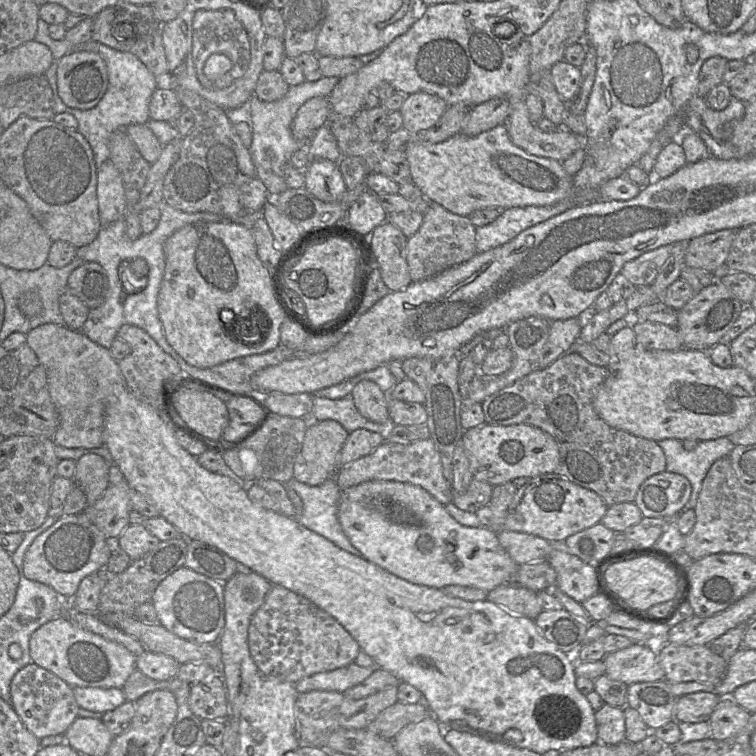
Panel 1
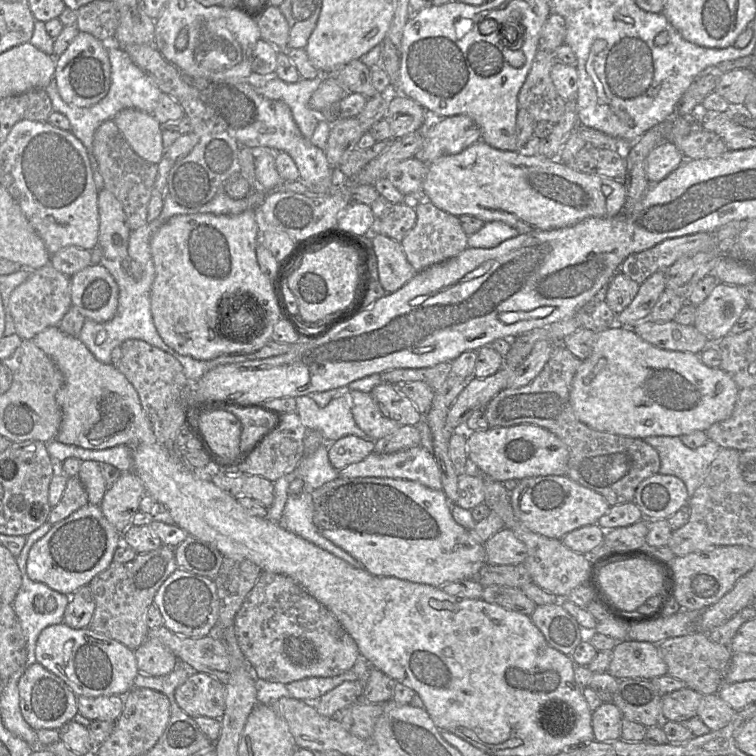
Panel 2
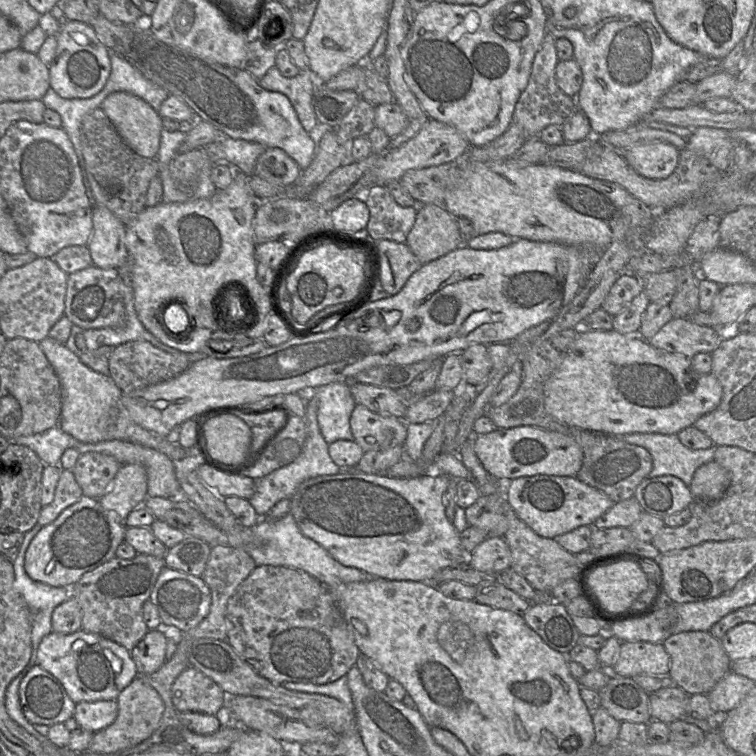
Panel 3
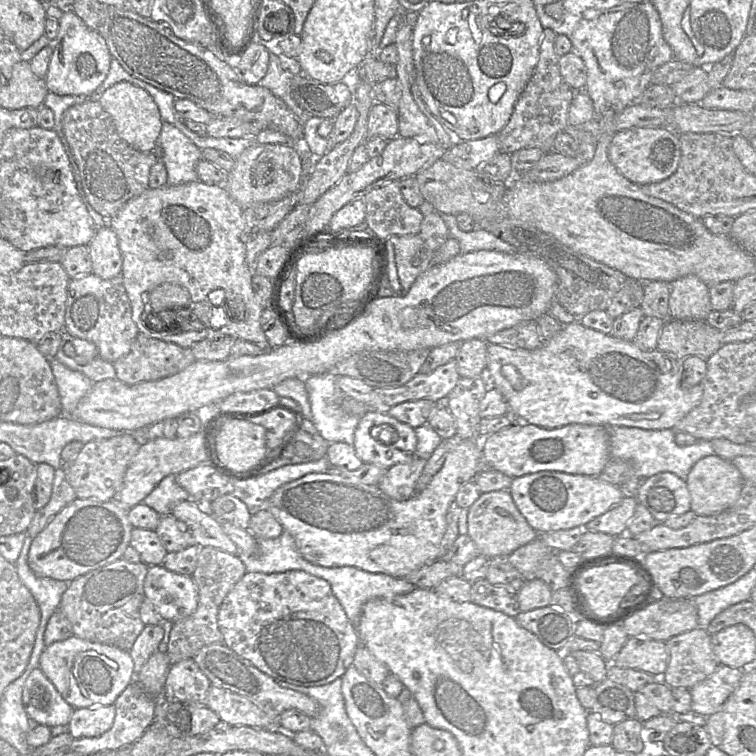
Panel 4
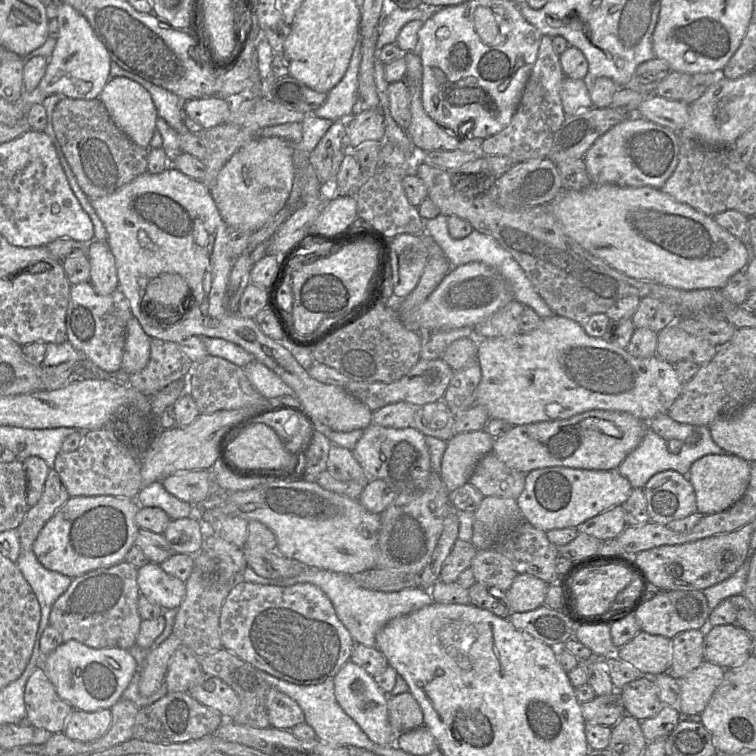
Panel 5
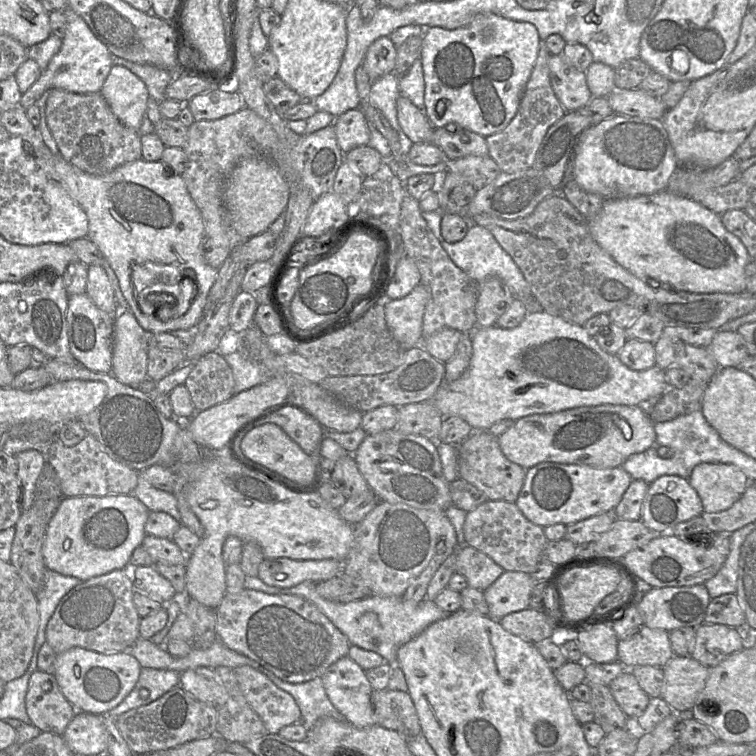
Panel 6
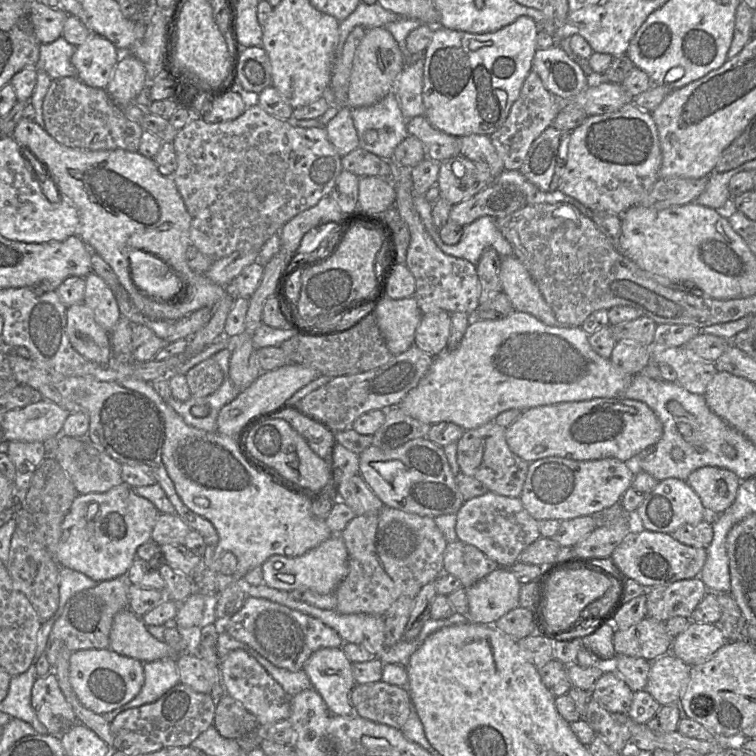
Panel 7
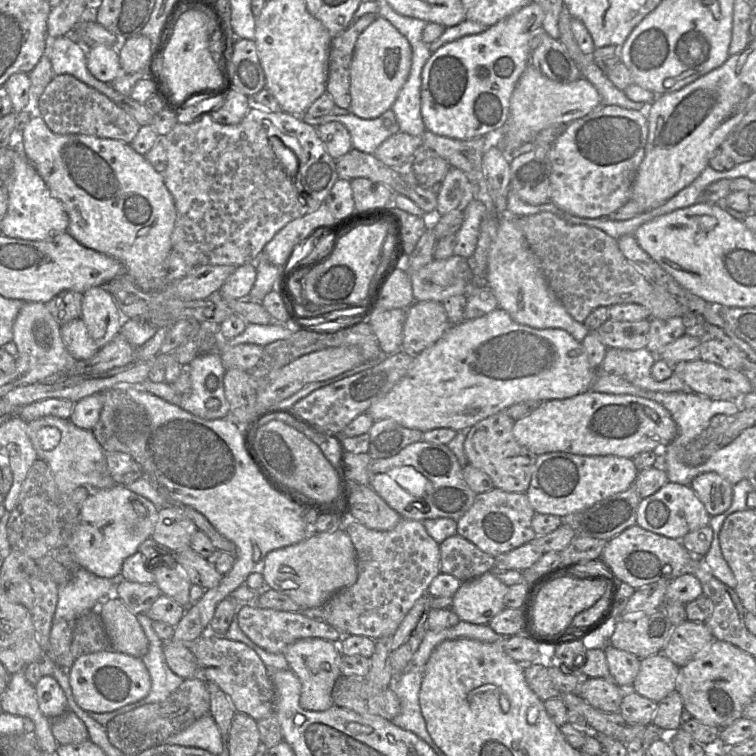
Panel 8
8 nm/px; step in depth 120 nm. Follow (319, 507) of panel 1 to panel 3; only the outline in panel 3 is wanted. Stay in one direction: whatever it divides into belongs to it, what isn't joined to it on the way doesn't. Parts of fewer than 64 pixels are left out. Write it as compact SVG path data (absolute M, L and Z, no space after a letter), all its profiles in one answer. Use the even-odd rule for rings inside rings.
M288 513L279 520L260 517L258 523L252 527L252 536L253 544L247 548L247 552L257 566L284 566L303 570L329 589L341 583L367 581L378 578L355 567L340 564L321 545L301 533L291 513Z

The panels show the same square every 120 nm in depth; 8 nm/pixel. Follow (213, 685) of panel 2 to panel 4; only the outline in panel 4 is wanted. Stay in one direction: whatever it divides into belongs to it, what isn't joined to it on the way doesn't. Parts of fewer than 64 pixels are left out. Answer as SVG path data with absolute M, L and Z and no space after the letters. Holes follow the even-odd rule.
M193 658L171 665L164 685L164 696L169 702L206 705L211 681Z

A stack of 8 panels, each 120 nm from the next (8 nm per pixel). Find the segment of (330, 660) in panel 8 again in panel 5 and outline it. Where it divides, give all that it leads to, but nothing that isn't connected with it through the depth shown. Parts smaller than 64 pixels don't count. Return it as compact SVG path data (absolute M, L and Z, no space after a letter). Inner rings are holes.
M351 660L346 662L334 677L335 697L339 705L365 734L376 744L395 745L396 734L389 722L388 695L377 685L374 677Z

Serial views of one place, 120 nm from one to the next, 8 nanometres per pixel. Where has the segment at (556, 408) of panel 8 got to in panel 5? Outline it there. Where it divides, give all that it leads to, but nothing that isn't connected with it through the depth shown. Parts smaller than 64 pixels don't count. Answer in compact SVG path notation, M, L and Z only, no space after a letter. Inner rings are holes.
M589 410L569 419L512 426L509 431L494 438L492 452L508 467L523 473L553 466L611 471L617 470L624 459L641 443L647 430L648 422L629 413Z

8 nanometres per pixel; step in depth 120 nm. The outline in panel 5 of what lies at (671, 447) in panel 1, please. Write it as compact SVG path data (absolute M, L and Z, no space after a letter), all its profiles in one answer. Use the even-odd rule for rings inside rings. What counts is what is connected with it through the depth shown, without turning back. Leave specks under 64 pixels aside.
M659 414L649 420L648 430L641 443L624 459L619 465L617 471L620 475L628 479L632 488L643 489L648 480L655 474L672 470L687 477L692 464L707 455L725 455L727 454L712 439L710 430L707 426L693 426L682 424L672 420L667 414ZM693 433L699 434L700 441L695 446L687 443L687 438ZM669 440L680 440L682 448L678 454L672 454L667 449Z

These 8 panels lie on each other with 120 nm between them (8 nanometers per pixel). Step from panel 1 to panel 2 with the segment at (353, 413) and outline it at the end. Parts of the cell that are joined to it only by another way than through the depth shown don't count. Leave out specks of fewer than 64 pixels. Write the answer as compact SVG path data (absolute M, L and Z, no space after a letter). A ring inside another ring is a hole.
M349 394L334 398L325 407L319 407L310 396L296 397L296 412L308 430L317 430L323 435L325 443L347 435L371 439L354 420Z

